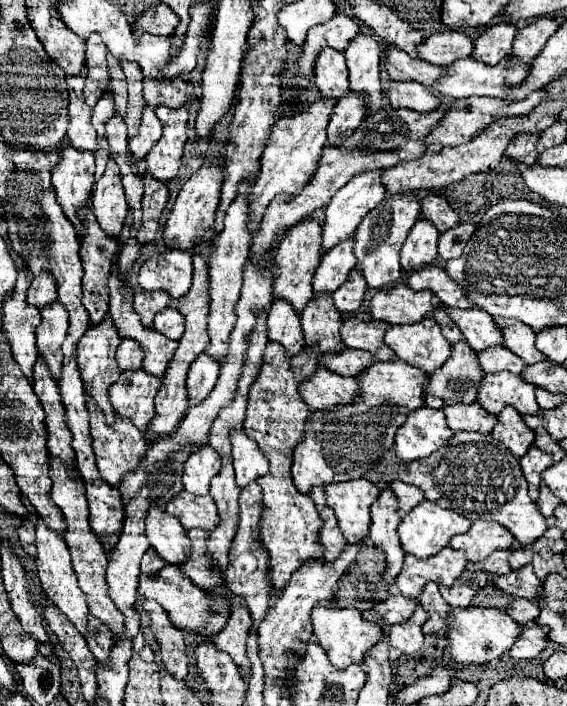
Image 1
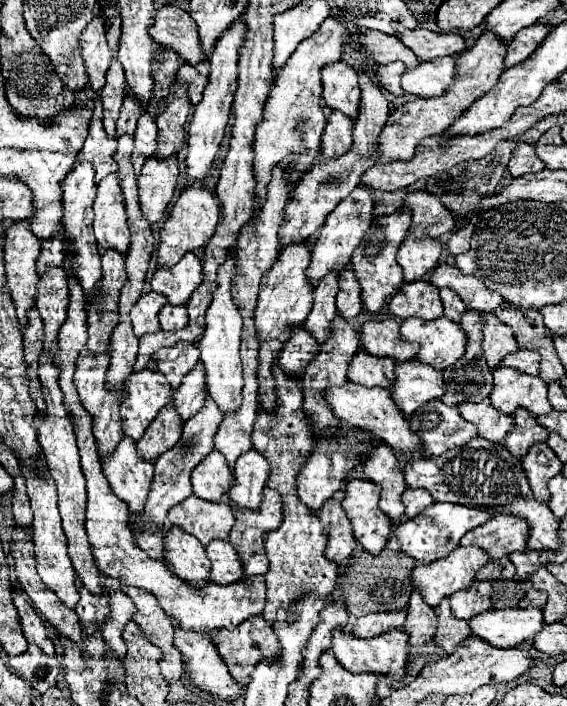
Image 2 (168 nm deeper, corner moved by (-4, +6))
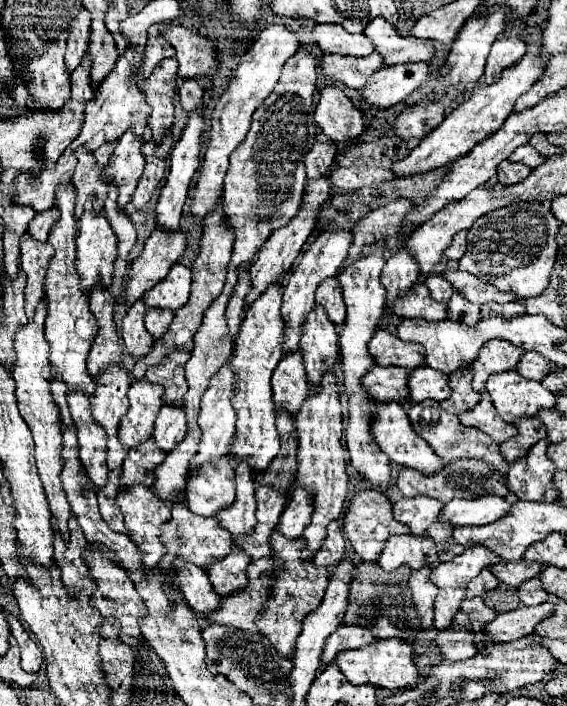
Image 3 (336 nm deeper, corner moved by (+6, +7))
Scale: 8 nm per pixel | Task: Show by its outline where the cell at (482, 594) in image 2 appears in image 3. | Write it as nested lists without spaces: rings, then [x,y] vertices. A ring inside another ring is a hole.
[[[475,597],[475,599],[465,599],[461,603],[461,611],[469,615],[471,619],[471,625],[473,625],[473,631],[475,633],[483,633],[485,631],[485,625],[491,623],[497,613],[493,609],[489,609],[481,597]]]

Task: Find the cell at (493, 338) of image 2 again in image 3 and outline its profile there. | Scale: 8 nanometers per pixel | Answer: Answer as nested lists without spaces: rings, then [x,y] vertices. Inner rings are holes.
[[[489,341],[485,343],[485,349],[481,349],[477,361],[473,361],[473,389],[485,391],[485,381],[493,373],[513,371],[517,369],[523,349],[517,349],[515,345],[509,345],[507,341]]]

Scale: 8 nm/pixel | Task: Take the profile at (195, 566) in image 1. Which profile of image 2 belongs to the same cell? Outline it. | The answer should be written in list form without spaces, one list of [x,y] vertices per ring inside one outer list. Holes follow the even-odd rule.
[[[211,540],[207,546],[207,558],[211,560],[211,580],[227,586],[243,578],[241,562],[235,554],[235,548],[227,540]]]

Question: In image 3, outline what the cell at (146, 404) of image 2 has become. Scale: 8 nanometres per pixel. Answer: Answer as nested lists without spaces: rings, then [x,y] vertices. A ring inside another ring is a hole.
[[[139,379],[129,387],[129,403],[131,407],[121,419],[119,441],[131,449],[153,435],[153,423],[163,405],[163,387]]]

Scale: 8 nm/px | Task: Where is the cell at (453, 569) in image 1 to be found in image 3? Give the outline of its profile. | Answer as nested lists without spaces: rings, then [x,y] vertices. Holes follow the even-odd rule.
[[[473,545],[473,547],[467,547],[465,553],[457,555],[453,561],[449,561],[449,563],[439,563],[439,565],[433,567],[433,581],[435,581],[435,585],[439,587],[439,595],[437,595],[437,599],[435,599],[435,629],[443,631],[443,629],[449,629],[449,627],[451,627],[453,617],[455,617],[455,613],[461,609],[461,601],[465,599],[467,583],[469,583],[471,579],[475,579],[475,577],[481,573],[481,569],[493,567],[493,565],[497,565],[497,563],[503,563],[503,559],[501,559],[497,553],[493,553],[493,551],[489,551],[489,549],[481,547],[481,545],[479,545],[479,547]]]

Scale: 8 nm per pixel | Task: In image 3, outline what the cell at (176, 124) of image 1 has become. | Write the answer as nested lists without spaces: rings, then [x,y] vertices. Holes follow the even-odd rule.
[[[163,59],[157,63],[153,73],[149,77],[139,79],[139,89],[145,95],[145,101],[151,105],[151,115],[149,115],[149,129],[153,131],[153,139],[157,145],[161,145],[161,139],[173,125],[173,97],[177,93],[177,61],[175,59]]]

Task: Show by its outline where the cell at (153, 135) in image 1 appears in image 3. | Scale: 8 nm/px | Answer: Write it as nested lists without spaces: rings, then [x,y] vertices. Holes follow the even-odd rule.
[[[125,131],[119,141],[115,151],[109,157],[109,163],[101,169],[101,179],[107,185],[117,185],[119,189],[119,209],[125,211],[127,203],[131,201],[131,195],[137,187],[137,181],[143,173],[145,161],[141,155],[141,139],[137,139],[131,131]]]

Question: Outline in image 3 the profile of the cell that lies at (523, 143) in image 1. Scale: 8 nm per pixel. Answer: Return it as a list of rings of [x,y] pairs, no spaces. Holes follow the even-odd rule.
[[[503,161],[497,167],[497,179],[501,185],[515,185],[521,183],[525,177],[529,177],[531,167],[521,165],[521,163],[511,163],[511,161]]]

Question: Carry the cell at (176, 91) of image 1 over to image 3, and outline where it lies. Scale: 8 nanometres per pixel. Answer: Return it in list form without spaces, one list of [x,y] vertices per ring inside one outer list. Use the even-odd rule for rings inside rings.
[[[195,79],[185,80],[183,87],[178,90],[178,93],[181,107],[183,107],[187,113],[199,109],[201,103],[203,103],[203,95],[205,95],[203,87],[201,87]]]

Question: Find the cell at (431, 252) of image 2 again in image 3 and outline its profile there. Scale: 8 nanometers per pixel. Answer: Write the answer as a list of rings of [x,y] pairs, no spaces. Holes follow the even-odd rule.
[[[399,249],[393,253],[381,273],[381,285],[387,291],[387,311],[393,307],[393,303],[403,297],[419,279],[417,261],[409,255],[407,249]]]

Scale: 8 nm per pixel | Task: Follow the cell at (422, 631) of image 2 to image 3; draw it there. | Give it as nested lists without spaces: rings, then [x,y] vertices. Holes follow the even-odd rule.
[[[425,567],[421,571],[413,571],[409,579],[417,613],[421,613],[423,629],[433,627],[433,601],[437,597],[437,585],[429,579],[429,575],[431,575],[431,567]]]

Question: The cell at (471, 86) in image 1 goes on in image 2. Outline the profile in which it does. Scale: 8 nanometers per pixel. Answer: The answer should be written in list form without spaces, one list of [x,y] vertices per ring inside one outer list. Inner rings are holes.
[[[453,56],[435,58],[431,62],[423,62],[417,68],[409,68],[401,78],[401,86],[407,94],[431,98],[441,96],[455,82],[457,64]]]

